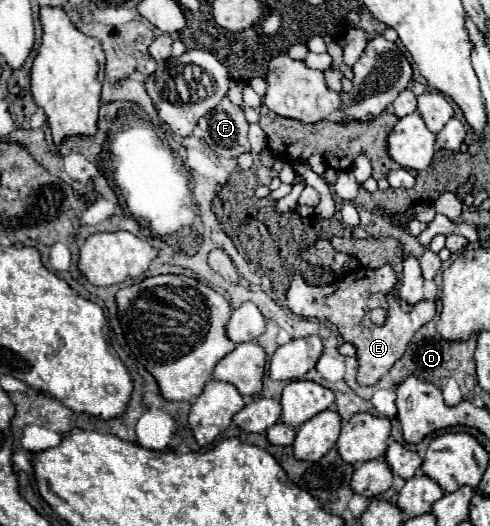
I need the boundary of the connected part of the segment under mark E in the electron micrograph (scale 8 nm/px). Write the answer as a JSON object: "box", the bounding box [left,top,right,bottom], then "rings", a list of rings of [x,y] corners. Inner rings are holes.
{"box":[286,265,436,385],"rings":[[[384,265],[378,269],[366,269],[360,267],[360,273],[348,273],[348,277],[342,277],[326,287],[314,287],[310,283],[304,281],[304,277],[300,277],[298,273],[292,277],[290,289],[286,293],[288,299],[288,309],[300,317],[306,319],[322,319],[322,321],[330,321],[338,327],[340,335],[344,341],[352,343],[356,347],[356,357],[360,363],[358,369],[358,385],[376,385],[380,381],[380,377],[404,355],[408,341],[412,339],[412,335],[428,321],[432,321],[434,313],[436,313],[436,305],[434,301],[420,301],[416,303],[408,313],[406,311],[388,311],[386,313],[386,321],[380,327],[364,327],[362,319],[364,319],[364,309],[362,303],[366,301],[366,297],[370,293],[382,291],[382,293],[392,293],[394,291],[394,283],[396,283],[396,275],[394,271]]]}

